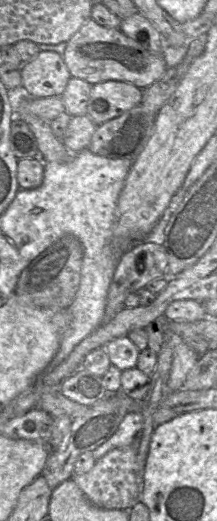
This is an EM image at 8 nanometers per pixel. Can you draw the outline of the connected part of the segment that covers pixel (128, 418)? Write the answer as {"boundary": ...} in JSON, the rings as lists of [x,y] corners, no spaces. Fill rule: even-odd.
{"boundary":[[[141,411],[128,412],[117,431],[102,445],[92,451],[97,461],[109,451],[133,445],[134,439],[143,426],[143,415]]]}

